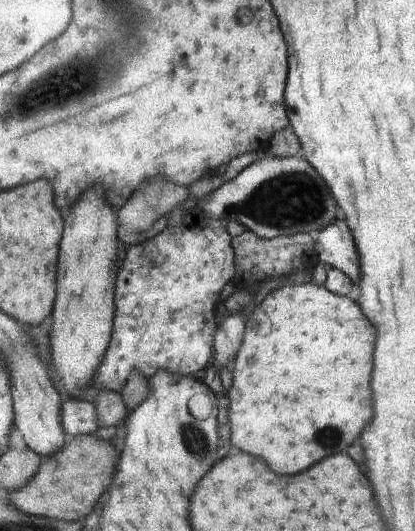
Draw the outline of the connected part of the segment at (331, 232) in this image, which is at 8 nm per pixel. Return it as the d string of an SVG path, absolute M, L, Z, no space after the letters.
M334 221L330 227L320 230L315 237L319 258L326 267L330 268L330 265L338 267L354 283L358 283L362 277L360 255L348 223Z

